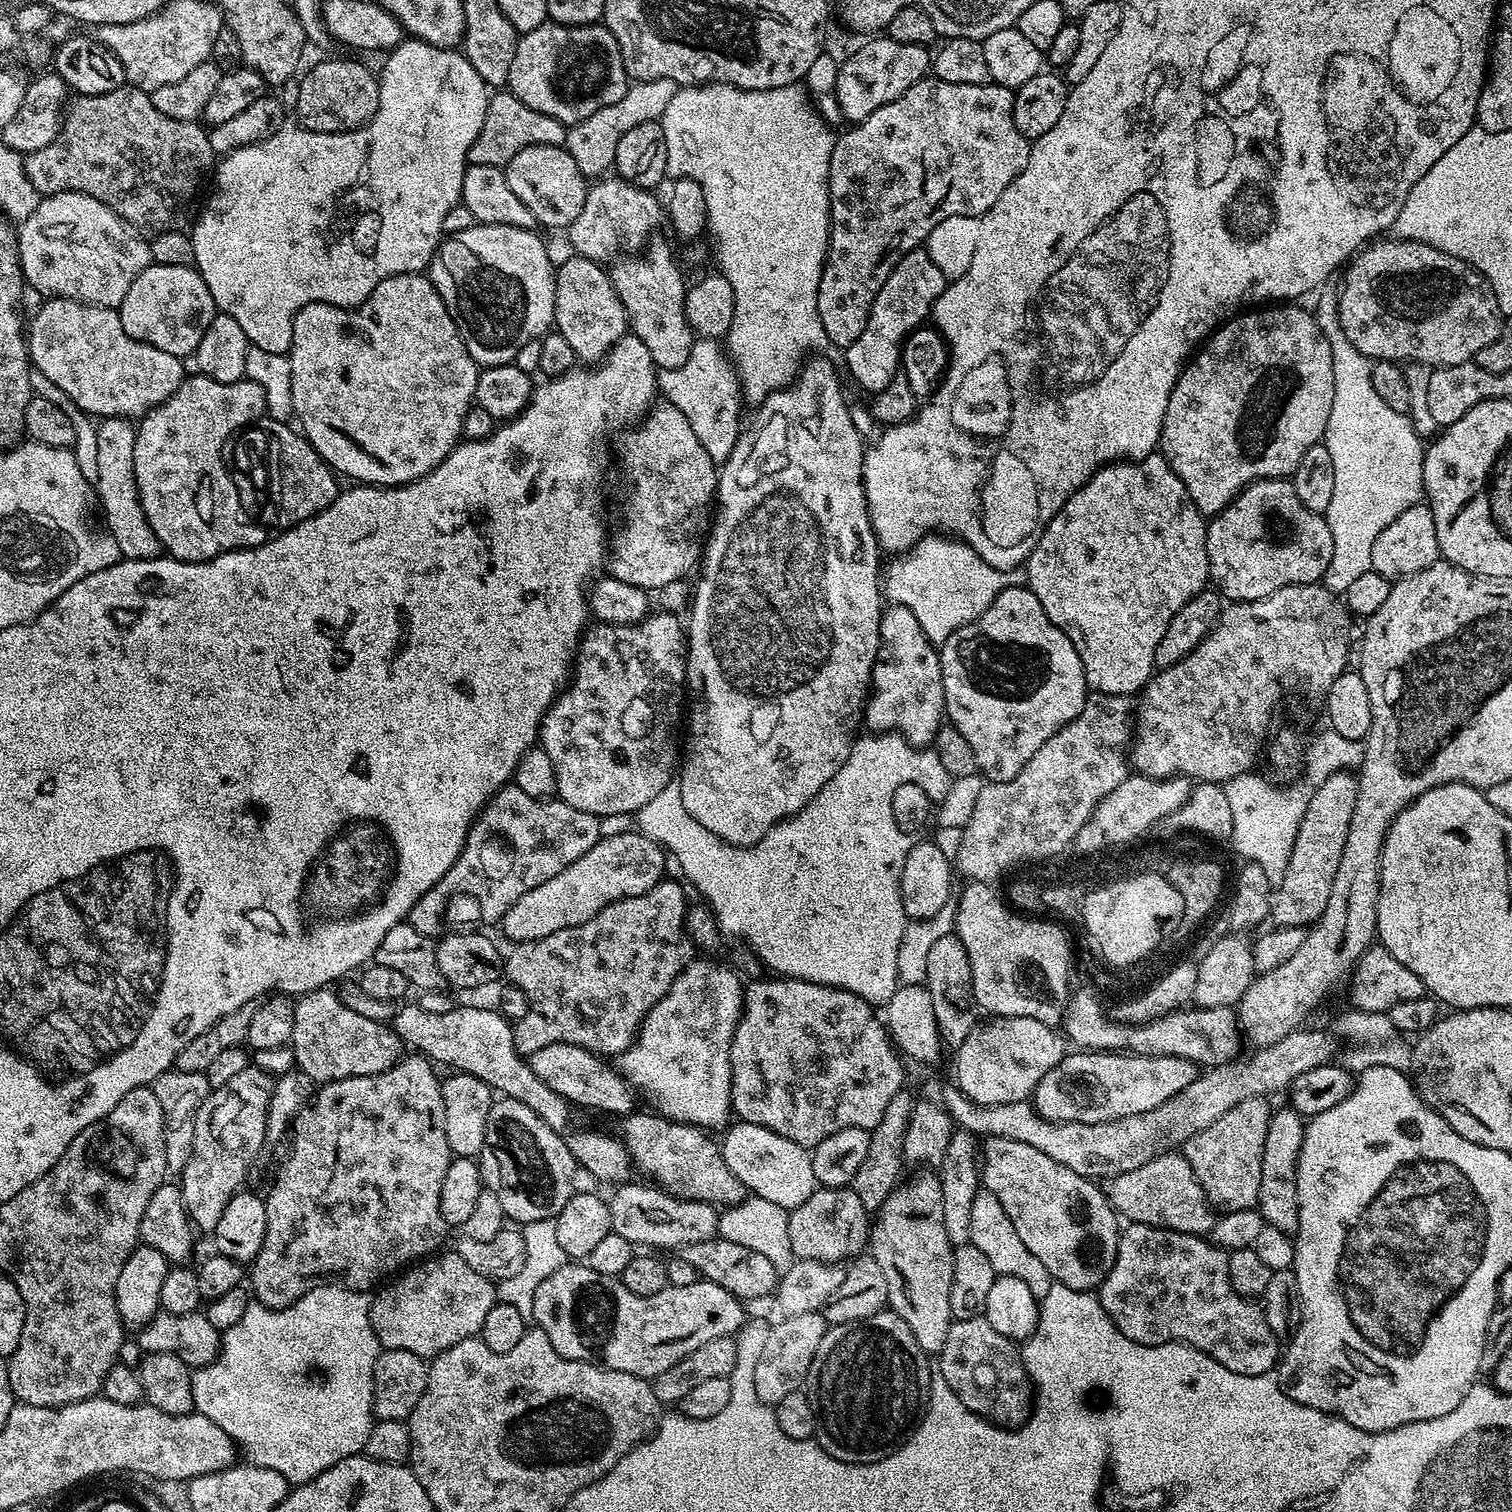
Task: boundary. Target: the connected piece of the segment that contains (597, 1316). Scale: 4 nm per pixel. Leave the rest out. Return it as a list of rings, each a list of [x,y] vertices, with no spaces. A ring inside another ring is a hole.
[[[565,1262],[558,1270],[554,1270],[554,1274],[550,1274],[550,1278],[542,1281],[538,1286],[538,1290],[534,1290],[534,1314],[532,1315],[532,1320],[535,1327],[542,1329],[546,1334],[546,1338],[550,1338],[550,1346],[554,1346],[554,1350],[558,1350],[558,1354],[562,1354],[567,1360],[591,1361],[593,1358],[598,1358],[599,1363],[605,1368],[613,1368],[619,1372],[634,1374],[646,1381],[651,1381],[653,1378],[659,1378],[664,1371],[674,1367],[676,1363],[683,1360],[696,1347],[698,1342],[705,1344],[719,1336],[735,1337],[746,1323],[746,1315],[741,1301],[737,1300],[735,1296],[732,1296],[726,1290],[722,1290],[722,1286],[718,1286],[714,1282],[703,1278],[697,1278],[690,1286],[678,1286],[677,1288],[669,1286],[663,1288],[658,1294],[639,1296],[638,1294],[630,1294],[630,1290],[626,1290],[626,1286],[619,1278],[598,1274],[594,1270],[590,1270],[587,1263]]]

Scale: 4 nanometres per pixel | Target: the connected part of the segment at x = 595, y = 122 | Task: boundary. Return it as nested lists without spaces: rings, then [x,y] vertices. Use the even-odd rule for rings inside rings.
[[[666,78],[632,82],[629,83],[626,94],[618,98],[618,102],[612,106],[602,106],[598,114],[590,114],[590,118],[571,125],[568,128],[566,147],[574,162],[578,162],[578,170],[582,170],[584,177],[603,177],[614,165],[614,154],[622,134],[626,134],[626,130],[634,130],[634,126],[642,126],[642,122],[659,121],[676,91],[678,86],[675,82]]]

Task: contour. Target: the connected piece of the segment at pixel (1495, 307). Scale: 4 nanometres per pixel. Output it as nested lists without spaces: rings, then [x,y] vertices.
[[[1388,238],[1369,243],[1355,255],[1347,265],[1344,289],[1338,292],[1340,325],[1348,341],[1362,355],[1373,362],[1416,361],[1441,368],[1469,363],[1478,350],[1490,346],[1490,342],[1498,338],[1502,323],[1500,303],[1492,284],[1483,274],[1471,264],[1462,262],[1462,258],[1454,258],[1429,244],[1417,240],[1384,239]]]

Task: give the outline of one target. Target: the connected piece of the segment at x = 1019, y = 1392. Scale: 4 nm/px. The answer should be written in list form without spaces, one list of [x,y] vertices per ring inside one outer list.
[[[983,1315],[975,1316],[969,1320],[953,1320],[950,1326],[950,1334],[946,1334],[946,1342],[938,1354],[938,1371],[942,1378],[946,1378],[946,1386],[954,1390],[958,1402],[966,1406],[972,1412],[977,1412],[985,1420],[1000,1425],[1001,1428],[1013,1429],[1028,1421],[1034,1411],[1034,1385],[1028,1379],[1028,1371],[1024,1369],[1022,1352],[1013,1341],[1008,1340],[1002,1334],[990,1326]]]

